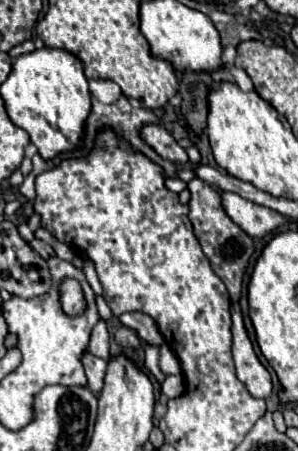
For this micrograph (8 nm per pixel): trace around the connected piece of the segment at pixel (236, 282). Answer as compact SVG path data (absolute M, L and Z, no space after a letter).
M193 179L189 181L189 191L191 191L191 201L189 201L189 219L193 223L195 229L195 237L199 239L203 253L207 255L213 273L227 285L227 291L231 295L231 301L237 303L241 297L241 287L243 287L243 275L247 271L247 265L251 261L251 257L255 255L255 243L253 239L231 221L231 217L223 211L221 205L221 193L217 189L213 189L211 185L207 185L201 179Z

